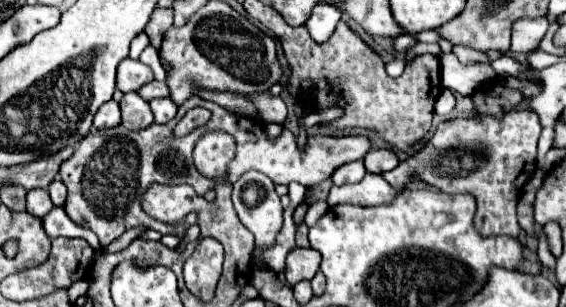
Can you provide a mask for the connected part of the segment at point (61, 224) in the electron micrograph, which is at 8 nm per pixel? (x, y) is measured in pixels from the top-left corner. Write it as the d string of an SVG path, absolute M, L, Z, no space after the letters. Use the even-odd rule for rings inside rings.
M52 208L48 216L42 218L44 222L44 230L50 238L58 238L58 236L66 236L66 238L84 238L94 248L96 255L90 260L90 265L93 266L97 258L98 248L100 248L100 242L98 237L94 236L94 232L86 230L86 228L80 228L78 224L74 224L68 214L64 212L64 208Z

